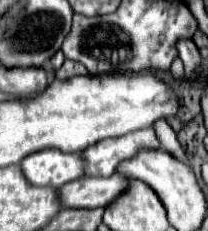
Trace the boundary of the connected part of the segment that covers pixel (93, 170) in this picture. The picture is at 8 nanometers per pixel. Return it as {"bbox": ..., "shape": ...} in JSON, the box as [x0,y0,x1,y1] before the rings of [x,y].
{"bbox":[82,127,162,177],"shape":[[[152,127],[128,133],[120,139],[104,139],[82,151],[84,159],[88,159],[86,175],[108,177],[116,171],[118,163],[136,157],[144,149],[162,149]]]}

